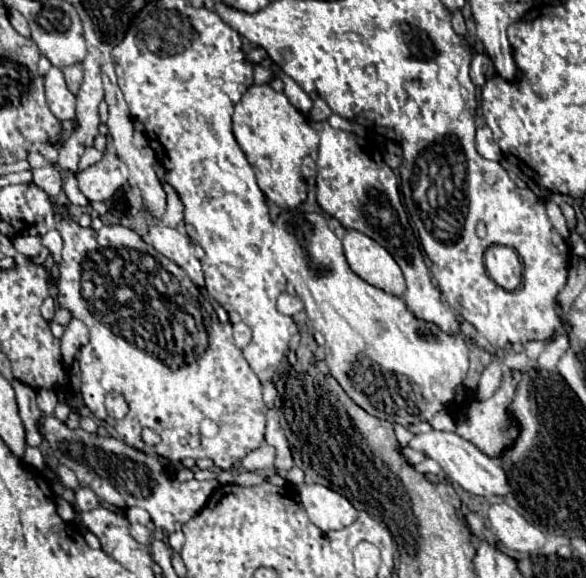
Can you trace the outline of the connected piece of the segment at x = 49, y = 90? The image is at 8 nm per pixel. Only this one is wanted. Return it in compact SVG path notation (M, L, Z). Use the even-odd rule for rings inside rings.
M53 66L45 74L45 96L47 96L47 104L49 104L51 112L59 120L73 120L75 118L77 96L67 88L63 70L57 66Z

